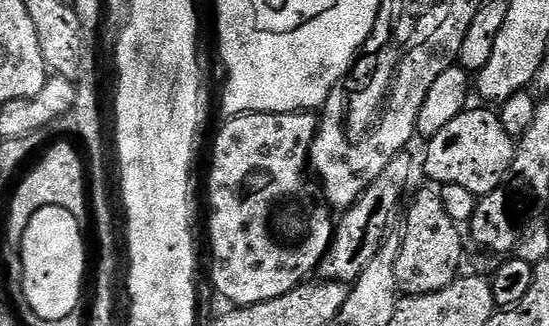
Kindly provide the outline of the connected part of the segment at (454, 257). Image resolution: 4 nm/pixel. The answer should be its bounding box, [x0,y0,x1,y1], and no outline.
[395,189,465,295]

